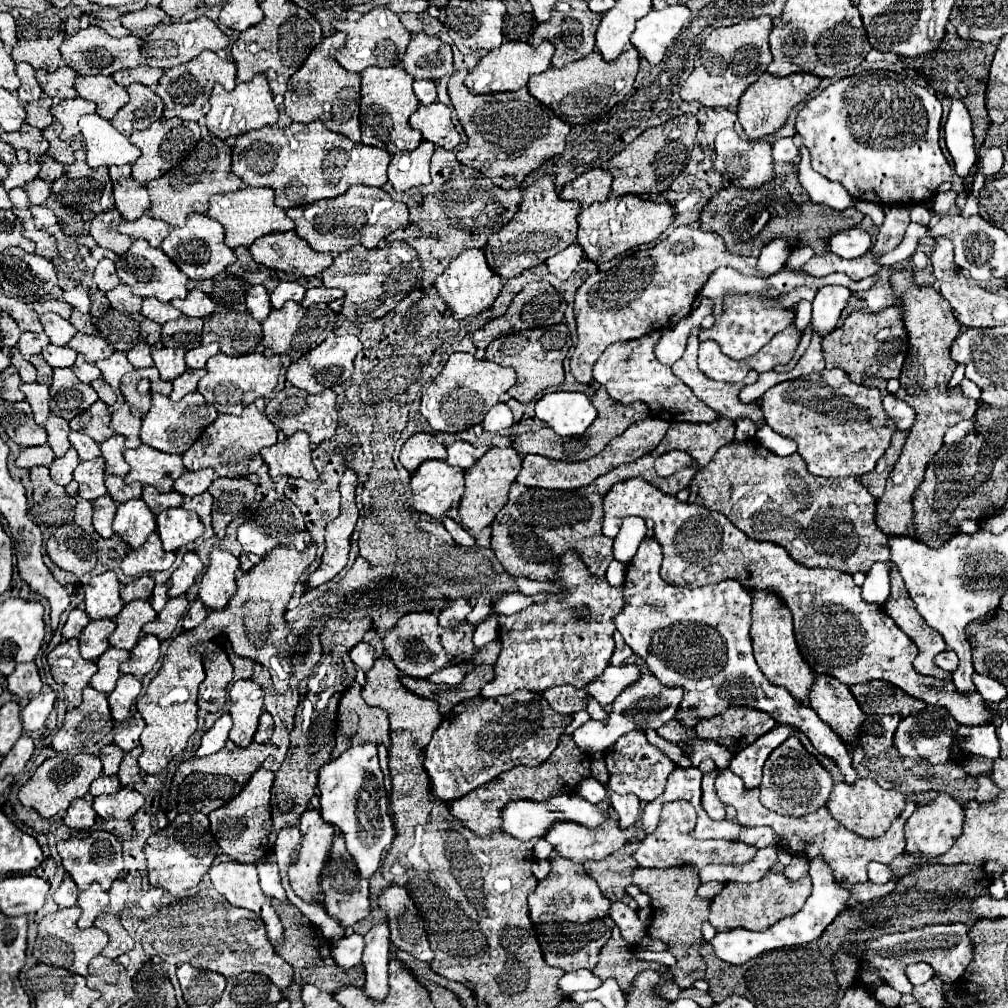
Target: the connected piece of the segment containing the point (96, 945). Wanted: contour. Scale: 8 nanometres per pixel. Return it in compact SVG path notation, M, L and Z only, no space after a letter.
M70 906L70 908L60 908L54 914L46 914L40 920L36 942L34 942L34 958L38 962L56 968L66 968L80 976L88 976L88 964L94 956L98 956L104 950L104 946L108 944L108 934L98 930L96 926L80 930L76 926L78 916L80 916L78 906Z

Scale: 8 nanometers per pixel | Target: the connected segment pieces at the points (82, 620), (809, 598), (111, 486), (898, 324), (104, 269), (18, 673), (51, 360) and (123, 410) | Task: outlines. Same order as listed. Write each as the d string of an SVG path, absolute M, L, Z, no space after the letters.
M74 608L74 610L70 612L70 616L68 616L64 628L62 628L62 636L64 636L66 640L70 640L70 638L78 638L80 632L84 630L84 626L86 626L88 622L90 622L90 618L84 614L84 610Z
M642 478L618 482L606 494L602 532L608 538L616 538L620 524L626 516L640 516L640 518L652 518L654 520L656 540L660 542L662 554L664 554L664 560L662 560L662 580L664 582L684 586L684 588L700 588L700 586L706 586L706 584L718 584L722 580L740 580L740 584L750 594L760 592L760 590L768 590L768 592L778 594L778 598L784 602L784 606L792 612L796 644L800 648L804 662L814 672L830 674L832 678L836 678L836 680L840 680L848 686L868 682L868 680L886 680L886 682L898 686L900 690L904 690L906 694L910 694L912 698L918 698L918 700L932 704L932 706L946 708L950 712L950 716L960 724L986 724L990 720L992 712L984 706L984 700L978 692L964 696L964 694L956 692L956 688L952 686L952 680L938 680L938 678L920 676L918 672L914 672L912 660L918 654L914 642L910 642L910 638L906 634L902 634L902 630L894 624L894 620L888 614L884 614L884 610L880 606L874 606L874 604L868 604L868 602L862 600L860 586L854 584L850 574L830 570L830 568L826 568L826 570L806 568L806 566L794 562L782 546L768 544L768 542L756 542L756 540L748 538L724 514L706 510L704 506L698 506L698 504L680 502L678 498L660 492L658 488L654 488L652 484L648 484Z
M106 476L104 484L108 488L108 496L116 504L128 502L132 498L140 498L140 494L142 494L142 484L140 482L134 482L132 486L128 486L128 484L124 484L124 480L120 476Z
M890 306L878 314L862 314L852 312L840 328L828 334L822 340L822 354L826 360L826 368L840 368L844 370L850 380L864 384L866 378L898 378L904 358L906 358L908 338L902 322L902 308Z
M104 258L104 260L98 262L98 266L94 270L94 282L96 282L100 292L108 292L108 290L112 290L112 288L116 288L120 284L112 260Z
M34 662L18 664L16 670L6 678L6 688L16 698L30 698L30 700L36 698L40 694L40 688L42 688L36 664Z
M48 344L46 350L42 350L42 356L52 368L70 368L76 360L74 350L70 350L68 346L60 348L60 346L54 346L54 344Z
M122 404L120 408L116 408L112 412L112 420L110 420L110 428L118 434L122 434L126 438L126 448L138 448L142 442L140 442L140 418L134 418L130 414L130 406L128 404Z

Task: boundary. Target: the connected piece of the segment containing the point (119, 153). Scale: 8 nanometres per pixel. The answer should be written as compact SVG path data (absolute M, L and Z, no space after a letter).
M98 114L80 118L80 132L84 136L86 162L90 168L134 164L140 156L140 150Z

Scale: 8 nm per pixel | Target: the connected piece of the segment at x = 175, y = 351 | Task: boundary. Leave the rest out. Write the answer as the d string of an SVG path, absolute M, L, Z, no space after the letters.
M160 348L160 350L152 352L152 360L164 380L174 380L186 372L182 348Z

